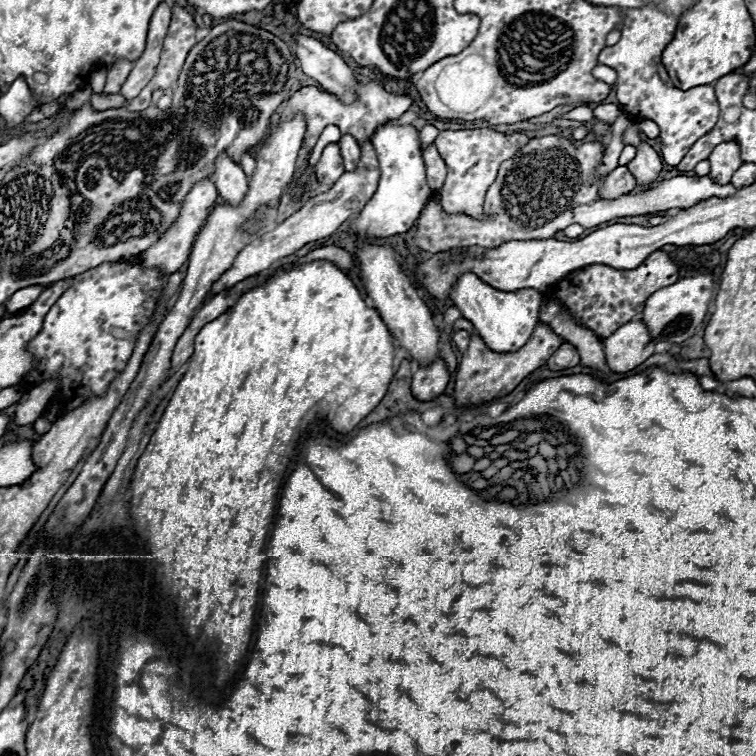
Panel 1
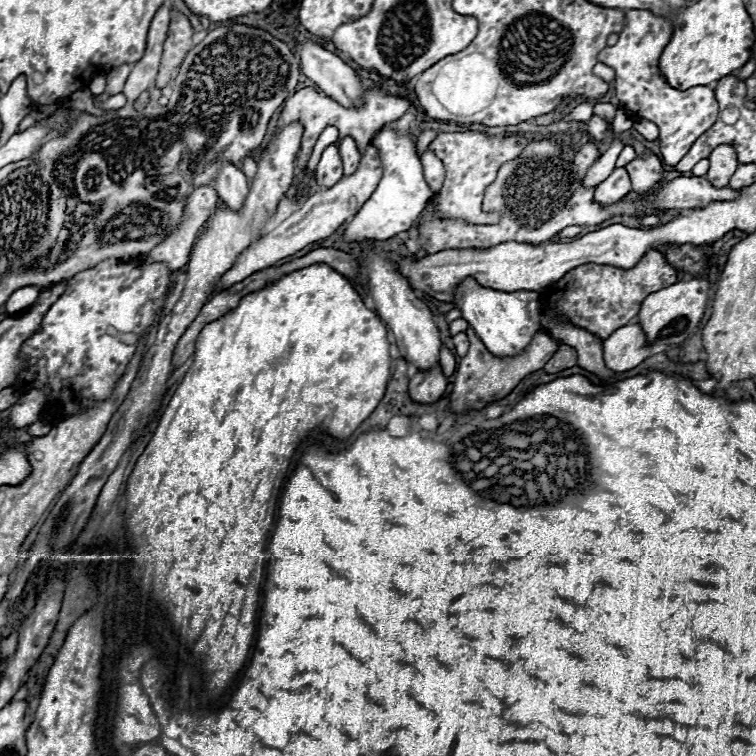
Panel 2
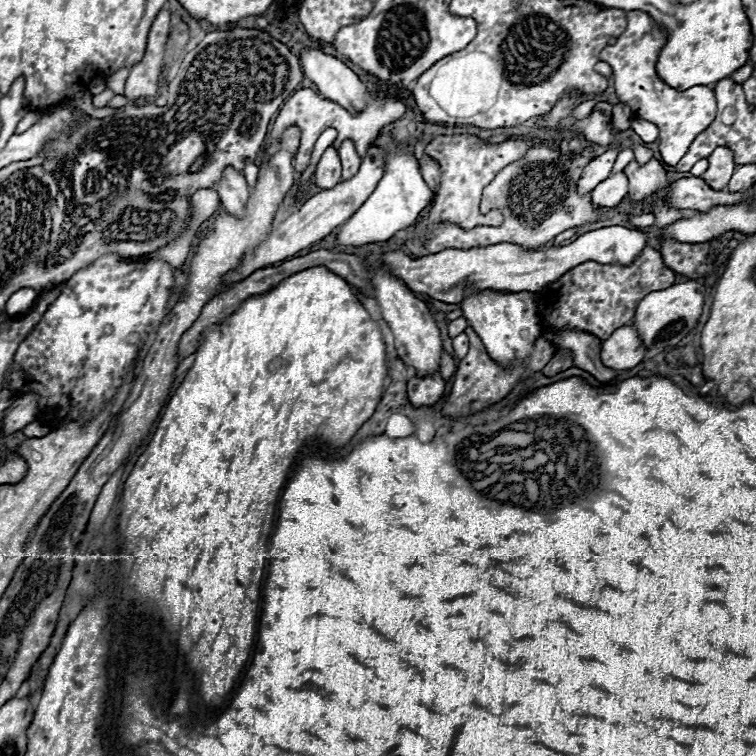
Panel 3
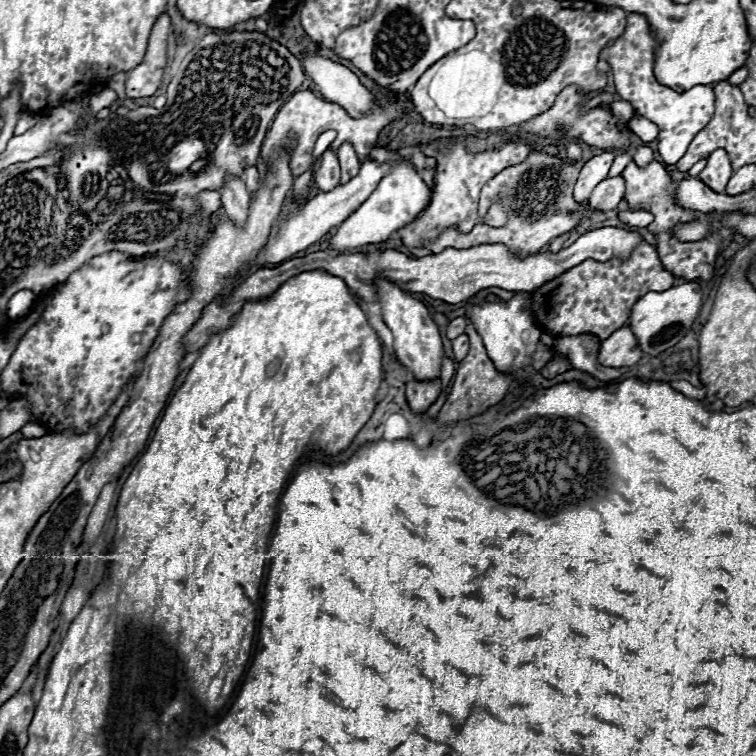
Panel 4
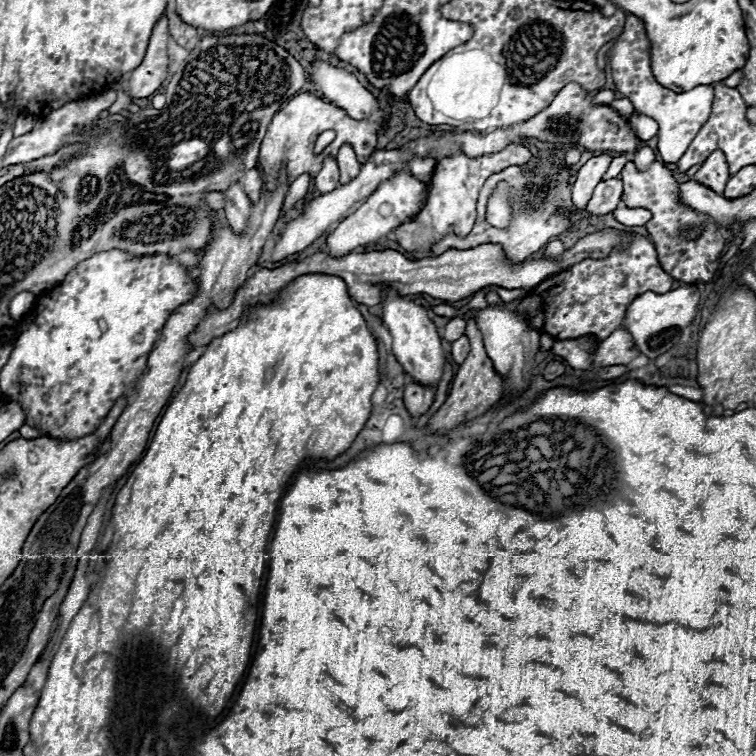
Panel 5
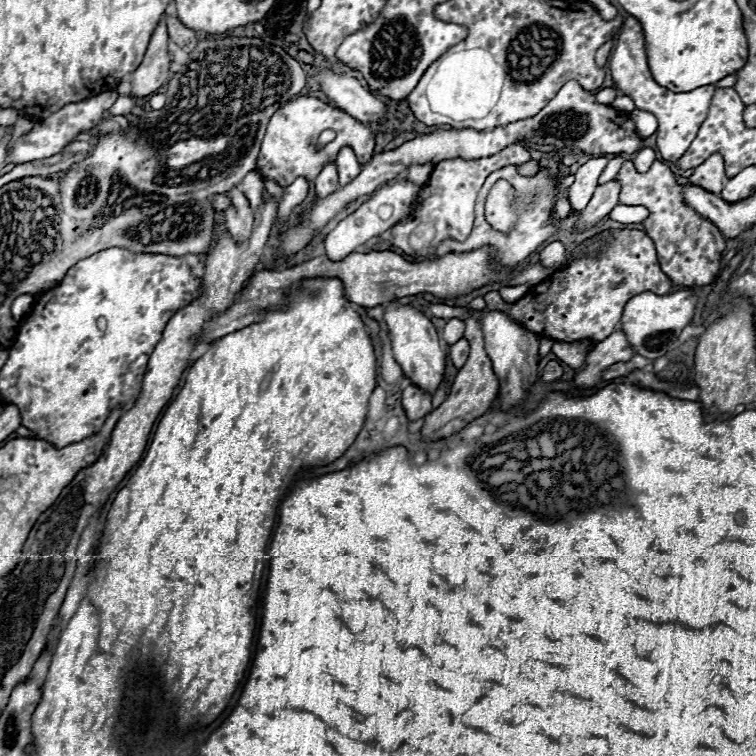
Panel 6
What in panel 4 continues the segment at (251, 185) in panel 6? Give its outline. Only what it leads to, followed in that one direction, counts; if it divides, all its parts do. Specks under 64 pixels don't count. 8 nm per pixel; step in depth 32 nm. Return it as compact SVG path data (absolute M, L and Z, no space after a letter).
M248 166L244 172L242 172L242 178L246 180L246 188L250 192L254 192L258 188L258 178L260 178L260 172L256 166Z

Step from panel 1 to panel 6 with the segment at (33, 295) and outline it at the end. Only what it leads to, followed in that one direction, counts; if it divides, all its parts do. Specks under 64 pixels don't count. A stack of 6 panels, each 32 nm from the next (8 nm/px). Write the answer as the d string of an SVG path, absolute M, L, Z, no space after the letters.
M20 294L14 302L12 302L12 318L14 320L22 320L28 312L30 312L30 306L34 304L34 296L32 294Z

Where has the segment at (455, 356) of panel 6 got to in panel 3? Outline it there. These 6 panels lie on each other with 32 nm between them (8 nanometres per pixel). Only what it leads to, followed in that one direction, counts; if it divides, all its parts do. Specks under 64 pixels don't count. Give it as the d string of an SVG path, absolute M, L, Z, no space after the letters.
M462 332L462 334L458 334L458 336L452 340L452 344L454 344L456 358L458 358L458 360L460 360L460 358L464 358L464 356L466 356L466 352L468 352L468 336Z

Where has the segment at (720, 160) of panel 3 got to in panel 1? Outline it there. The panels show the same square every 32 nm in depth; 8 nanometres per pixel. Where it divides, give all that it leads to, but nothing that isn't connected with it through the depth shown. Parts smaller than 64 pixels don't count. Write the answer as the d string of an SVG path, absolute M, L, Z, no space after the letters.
M722 142L714 148L710 154L710 176L718 180L718 184L728 184L732 180L732 174L742 166L740 158L740 148L736 142Z

